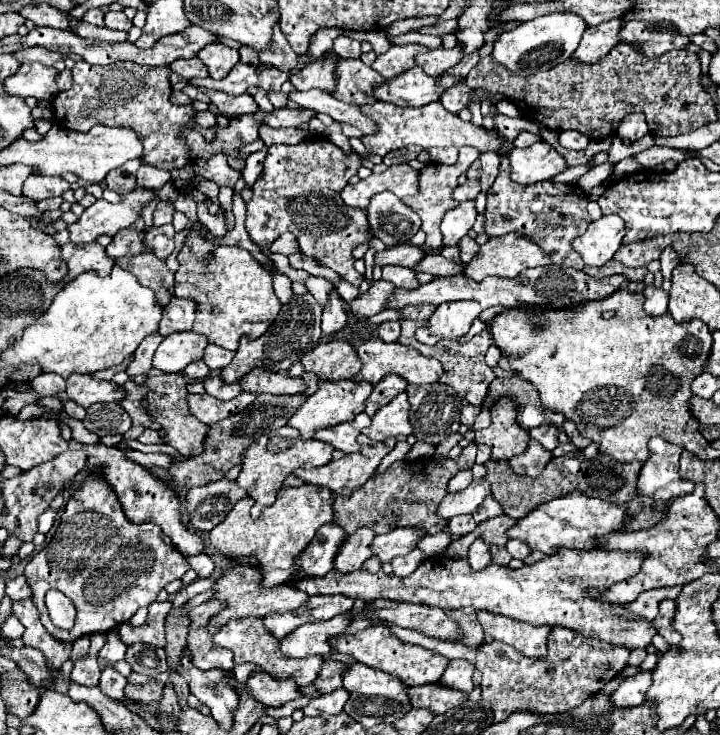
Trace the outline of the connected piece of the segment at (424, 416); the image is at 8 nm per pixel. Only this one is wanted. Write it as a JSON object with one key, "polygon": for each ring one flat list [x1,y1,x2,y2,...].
{"polygon":[[434,383,434,385,408,385,406,395,410,399,410,423,414,427,414,437,432,445,438,445,450,433,456,433,460,427,460,397,452,387]]}

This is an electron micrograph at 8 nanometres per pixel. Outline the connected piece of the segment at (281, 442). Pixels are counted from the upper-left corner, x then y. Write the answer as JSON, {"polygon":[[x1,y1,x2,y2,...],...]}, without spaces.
{"polygon":[[280,427,276,431,272,431,270,435,262,435,258,441,254,441,242,455,242,463,240,463,240,473,236,477,238,487,248,491,248,497,254,499,254,517,260,515,264,505,274,503,276,491,280,489,280,485,284,483,284,479,298,467,320,467,332,461,332,451,334,447,316,439,308,439,302,441,300,433,292,427]]}

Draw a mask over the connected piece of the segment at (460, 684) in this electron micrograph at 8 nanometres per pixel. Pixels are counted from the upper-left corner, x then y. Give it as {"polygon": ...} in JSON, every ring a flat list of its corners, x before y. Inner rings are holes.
{"polygon":[[450,661,438,683,446,685,446,687,454,687,456,691,462,691,462,693,472,693,472,689,474,689,472,673,474,673,472,663,468,663,468,661]]}

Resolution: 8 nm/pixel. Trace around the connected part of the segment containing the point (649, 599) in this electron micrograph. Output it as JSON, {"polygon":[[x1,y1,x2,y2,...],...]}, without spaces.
{"polygon":[[666,587,666,589,652,589,646,591,642,595,638,595,638,599,634,603,626,603,622,605,624,611,634,611,634,615,644,617,646,621,652,621,658,615,658,603,662,599,676,599,682,587]]}

